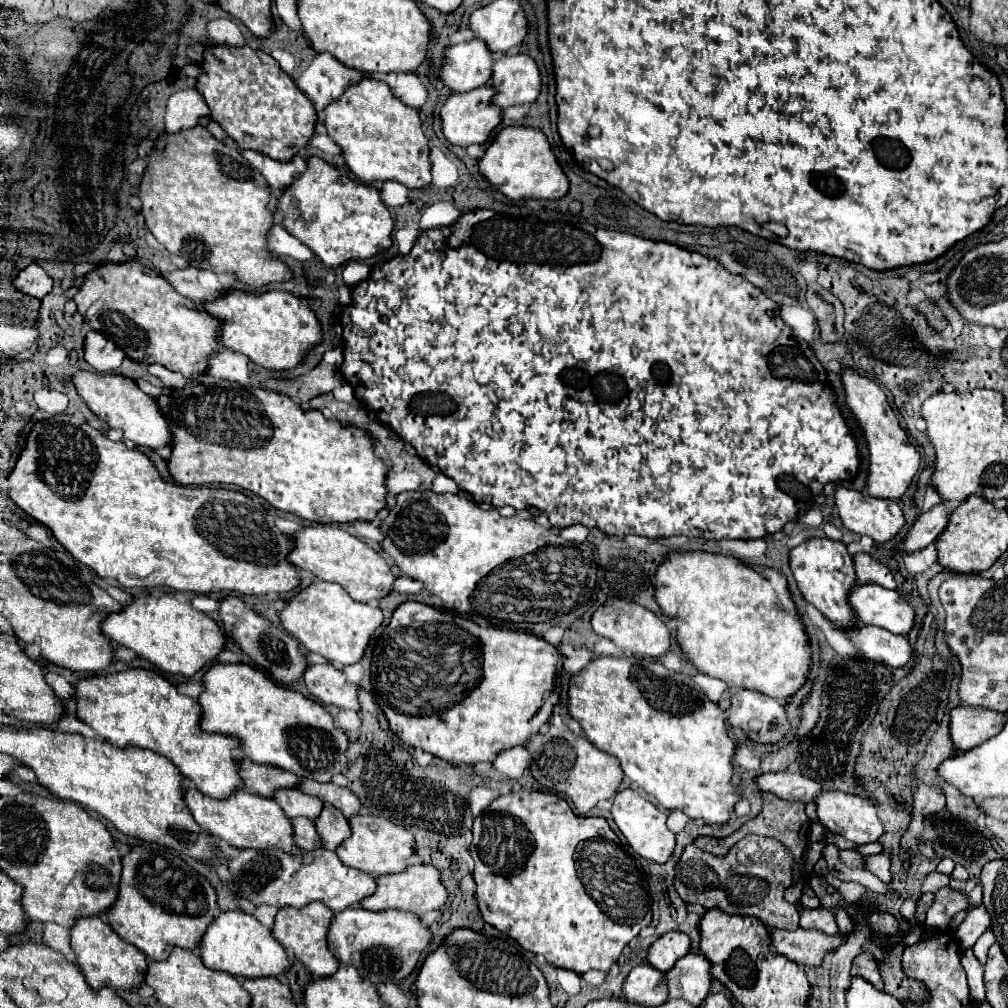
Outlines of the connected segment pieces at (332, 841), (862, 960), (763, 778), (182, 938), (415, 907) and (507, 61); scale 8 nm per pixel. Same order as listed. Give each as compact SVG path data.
M332 804L322 806L320 816L314 818L314 826L318 828L318 834L322 838L322 848L326 850L336 850L338 844L342 844L342 840L350 836L346 816L342 816L342 812L338 812L338 808L334 808Z
M862 952L852 962L852 976L862 976L870 984L874 984L878 990L882 990L882 978L878 974L878 964L870 952Z
M766 772L756 776L756 784L762 792L772 792L778 798L784 800L800 800L800 802L810 802L820 794L820 784L796 774L796 772Z
M132 846L130 852L122 856L122 876L120 876L118 896L106 914L108 914L110 926L124 942L134 944L148 958L166 960L174 946L182 946L188 950L196 948L208 924L214 920L216 912L218 908L216 908L214 888L178 852L162 846Z
M414 864L406 872L384 874L376 878L376 892L360 902L364 910L408 910L418 916L438 910L446 902L446 888L440 882L440 872L426 864Z
M502 54L502 58L498 58L492 66L492 88L496 88L492 104L500 110L514 104L534 102L540 92L540 72L536 68L536 62L526 54Z

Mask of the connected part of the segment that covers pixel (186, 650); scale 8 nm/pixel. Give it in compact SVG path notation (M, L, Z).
M146 594L134 598L120 612L112 612L100 624L104 636L120 646L132 648L140 658L146 658L164 672L194 676L204 664L212 662L224 648L224 632L204 612L194 610L188 602L176 600L168 594Z

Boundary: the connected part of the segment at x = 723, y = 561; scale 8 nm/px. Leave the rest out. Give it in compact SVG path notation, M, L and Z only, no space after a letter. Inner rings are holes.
M676 550L656 568L654 598L662 612L676 620L676 642L698 672L726 682L728 688L748 688L772 698L788 698L804 684L810 668L810 646L782 572L748 566L732 556Z

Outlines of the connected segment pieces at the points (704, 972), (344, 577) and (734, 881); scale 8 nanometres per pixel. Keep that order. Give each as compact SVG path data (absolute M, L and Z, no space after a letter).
M688 952L672 970L664 974L668 984L668 998L684 998L698 1006L710 992L710 962L702 954Z
M310 524L298 530L294 534L294 548L288 558L290 564L312 572L316 578L340 584L358 602L380 600L392 590L394 574L384 558L356 536L328 524Z
M748 834L736 842L728 854L714 856L688 844L676 864L674 888L686 904L700 904L704 908L718 908L728 914L754 916L768 928L798 928L798 910L788 904L782 892L792 884L794 860L786 852L784 844L776 838Z

